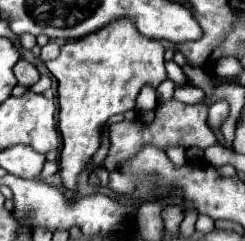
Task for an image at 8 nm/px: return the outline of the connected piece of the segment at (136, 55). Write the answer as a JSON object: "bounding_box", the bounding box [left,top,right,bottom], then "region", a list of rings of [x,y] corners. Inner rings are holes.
{"bounding_box":[47,19,167,191],"region":[[[119,19],[99,29],[99,33],[67,41],[59,57],[47,63],[59,83],[59,131],[63,137],[59,175],[69,191],[77,191],[77,179],[99,149],[101,127],[107,119],[135,109],[135,99],[145,85],[157,89],[167,79],[163,53],[165,49],[159,41],[139,35],[129,19]]]}

